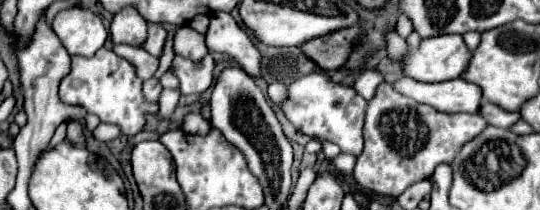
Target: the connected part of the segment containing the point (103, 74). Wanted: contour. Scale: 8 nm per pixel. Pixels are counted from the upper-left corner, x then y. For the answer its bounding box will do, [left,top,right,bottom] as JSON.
[60,48,158,136]

